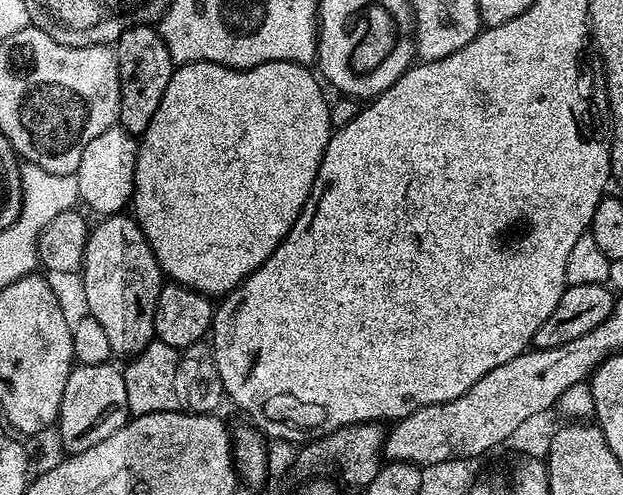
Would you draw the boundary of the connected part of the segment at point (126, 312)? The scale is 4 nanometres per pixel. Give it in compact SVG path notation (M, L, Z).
M130 214L108 215L100 218L98 222L96 227L94 224L90 228L87 236L85 257L81 268L83 299L87 302L85 311L97 321L101 321L101 329L105 329L112 356L134 357L140 355L155 339L153 317L157 317L157 297L163 288L165 276L145 233Z

